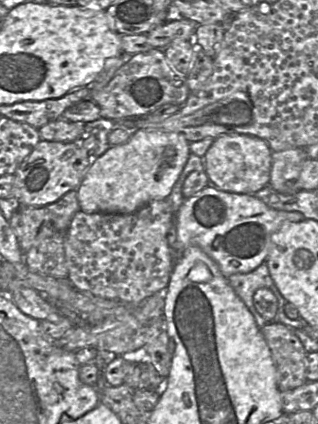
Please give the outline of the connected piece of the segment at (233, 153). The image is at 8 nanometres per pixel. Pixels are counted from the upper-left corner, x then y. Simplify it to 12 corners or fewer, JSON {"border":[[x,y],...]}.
{"border":[[237,133],[203,159],[209,185],[253,195],[269,184],[272,150]]}

